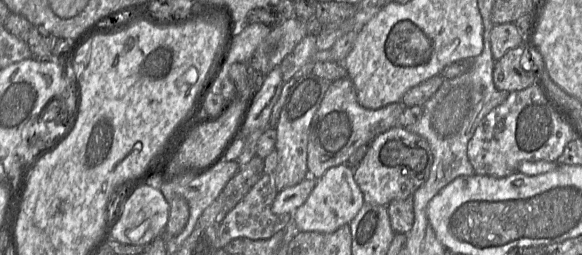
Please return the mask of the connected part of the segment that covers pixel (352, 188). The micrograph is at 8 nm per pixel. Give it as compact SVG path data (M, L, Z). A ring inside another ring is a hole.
M343 163L330 167L323 173L307 199L296 209L294 220L299 231L332 233L352 221L365 202L353 168L348 163Z

